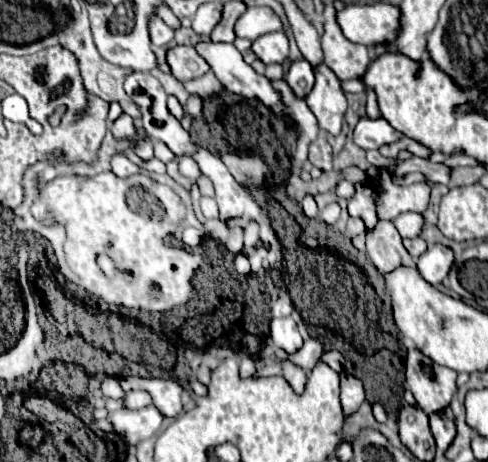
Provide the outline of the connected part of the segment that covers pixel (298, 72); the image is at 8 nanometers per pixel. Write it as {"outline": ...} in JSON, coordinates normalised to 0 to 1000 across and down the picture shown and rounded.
{"outline":[[[617,126],[592,139],[584,173],[613,212],[625,212],[625,199],[633,199],[633,190],[641,190],[645,182],[645,160],[641,160],[641,147],[633,147],[633,134]]]}

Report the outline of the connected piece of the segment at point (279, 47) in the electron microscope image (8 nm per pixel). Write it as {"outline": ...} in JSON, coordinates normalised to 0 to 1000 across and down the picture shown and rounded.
{"outline":[[[580,65],[568,69],[547,69],[539,78],[531,78],[527,87],[518,87],[514,108],[535,126],[539,139],[580,139],[592,121],[592,95],[588,95],[588,78]]]}

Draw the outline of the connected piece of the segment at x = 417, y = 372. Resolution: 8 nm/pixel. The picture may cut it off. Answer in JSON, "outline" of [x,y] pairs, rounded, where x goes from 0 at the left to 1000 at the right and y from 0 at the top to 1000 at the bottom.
{"outline":[[[838,753],[830,775],[830,823],[871,896],[895,892],[920,879],[936,805],[912,792],[891,792],[875,771],[863,771],[855,753]]]}

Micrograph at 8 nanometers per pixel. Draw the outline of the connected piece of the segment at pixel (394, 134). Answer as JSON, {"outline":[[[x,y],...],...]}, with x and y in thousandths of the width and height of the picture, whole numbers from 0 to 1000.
{"outline":[[[744,255],[744,260],[736,260],[736,268],[723,286],[723,299],[740,320],[777,320],[785,312],[818,303],[822,290],[785,255],[777,255],[777,260]]]}

